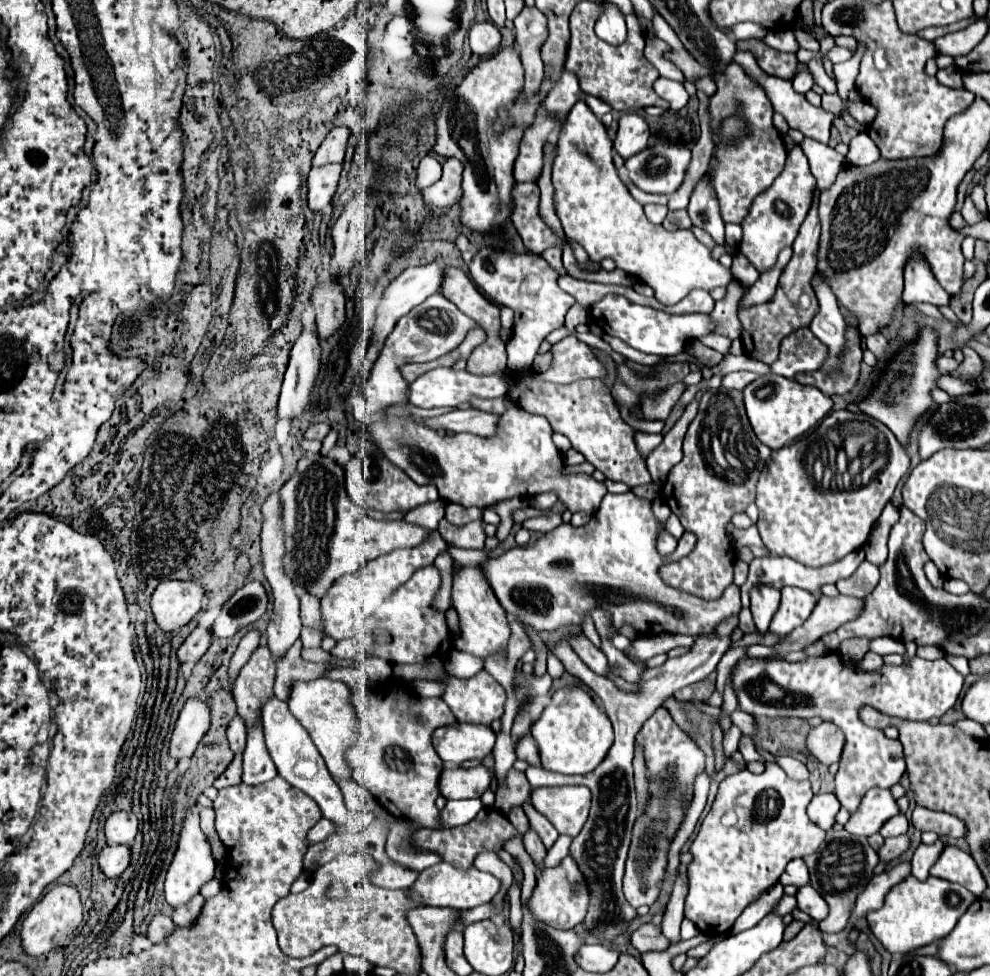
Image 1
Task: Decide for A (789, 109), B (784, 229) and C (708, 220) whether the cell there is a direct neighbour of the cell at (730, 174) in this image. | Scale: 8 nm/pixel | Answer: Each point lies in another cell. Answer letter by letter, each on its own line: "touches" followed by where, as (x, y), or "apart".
A: touches (755, 83)
B: touches (765, 189)
C: touches (716, 196)

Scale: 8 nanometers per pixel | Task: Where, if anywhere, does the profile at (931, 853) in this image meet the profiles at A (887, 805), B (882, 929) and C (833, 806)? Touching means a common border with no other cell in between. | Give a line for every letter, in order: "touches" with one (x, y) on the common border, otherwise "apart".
A: apart
B: touches (919, 879)
C: apart

